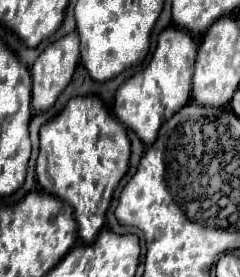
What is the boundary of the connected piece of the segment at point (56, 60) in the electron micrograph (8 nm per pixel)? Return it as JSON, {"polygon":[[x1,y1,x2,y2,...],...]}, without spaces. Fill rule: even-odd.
{"polygon":[[69,33,53,41,33,63,31,79,31,107,35,113,43,113,55,105,61,91,71,81,79,63,79,35]]}

